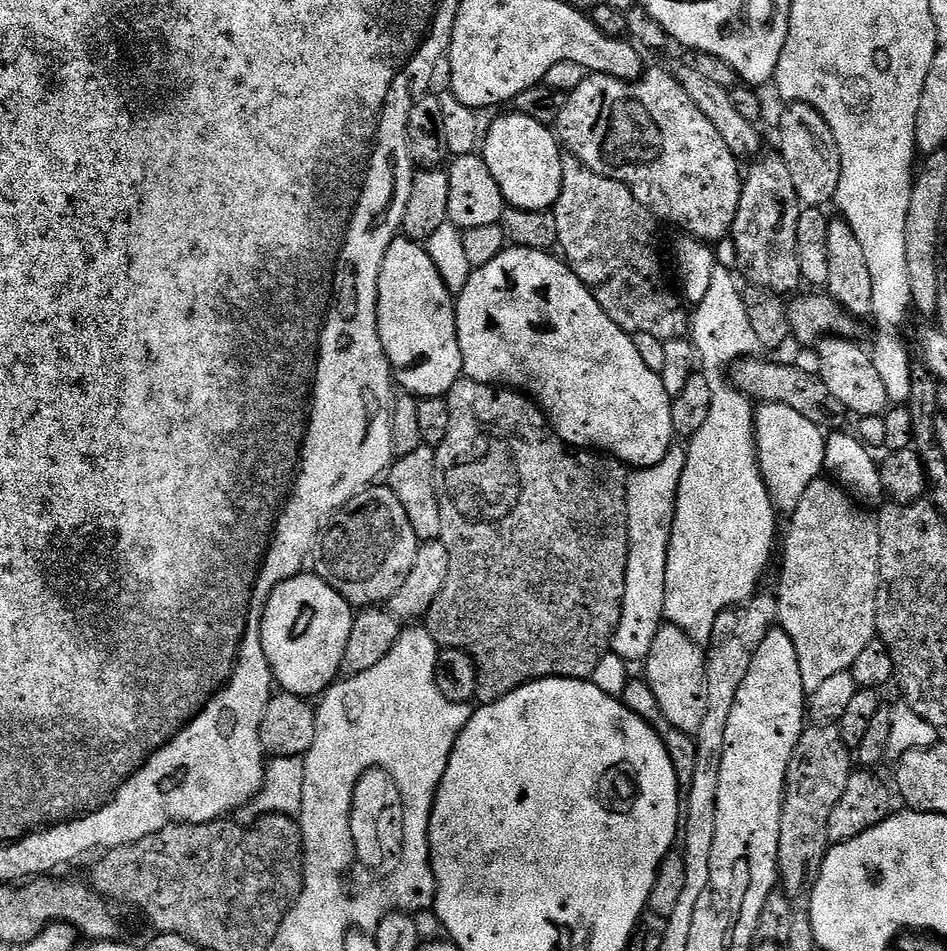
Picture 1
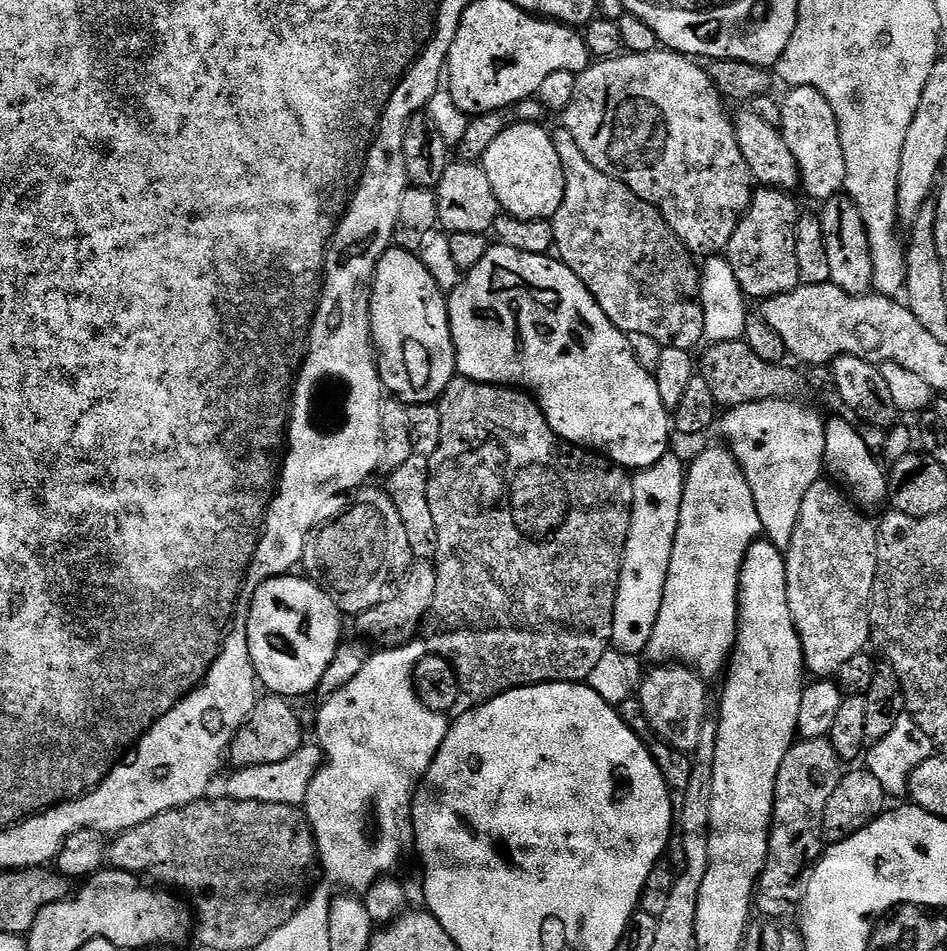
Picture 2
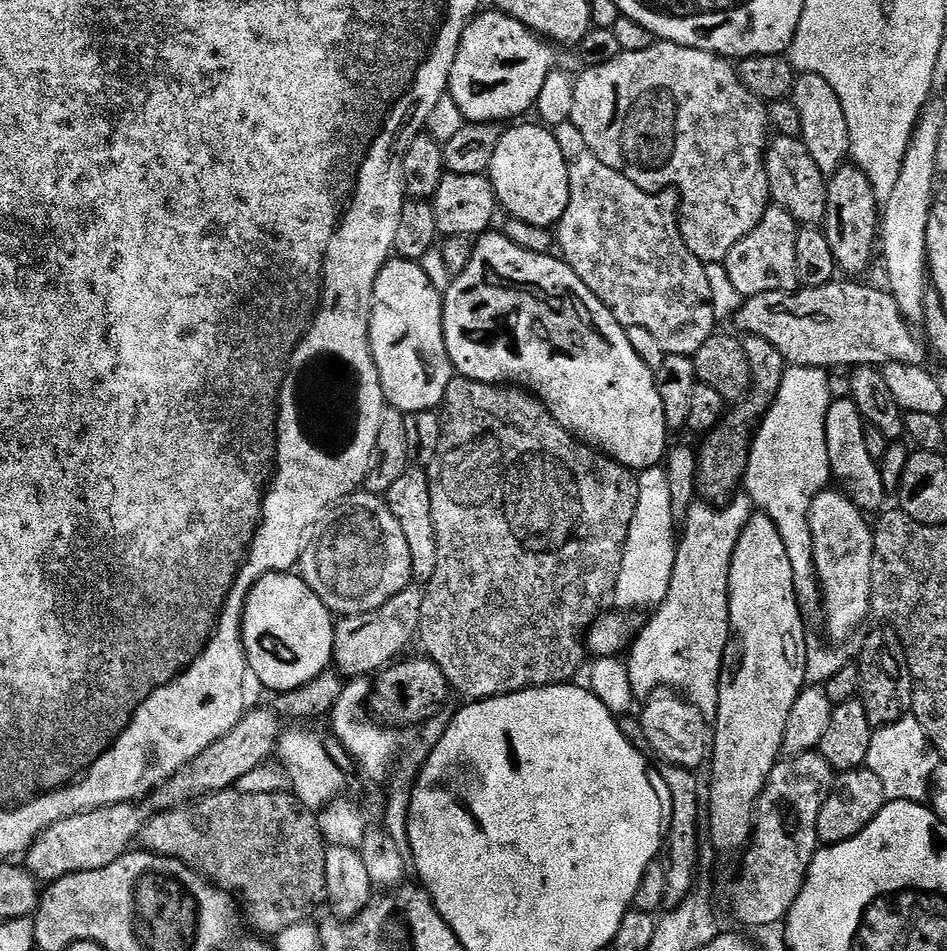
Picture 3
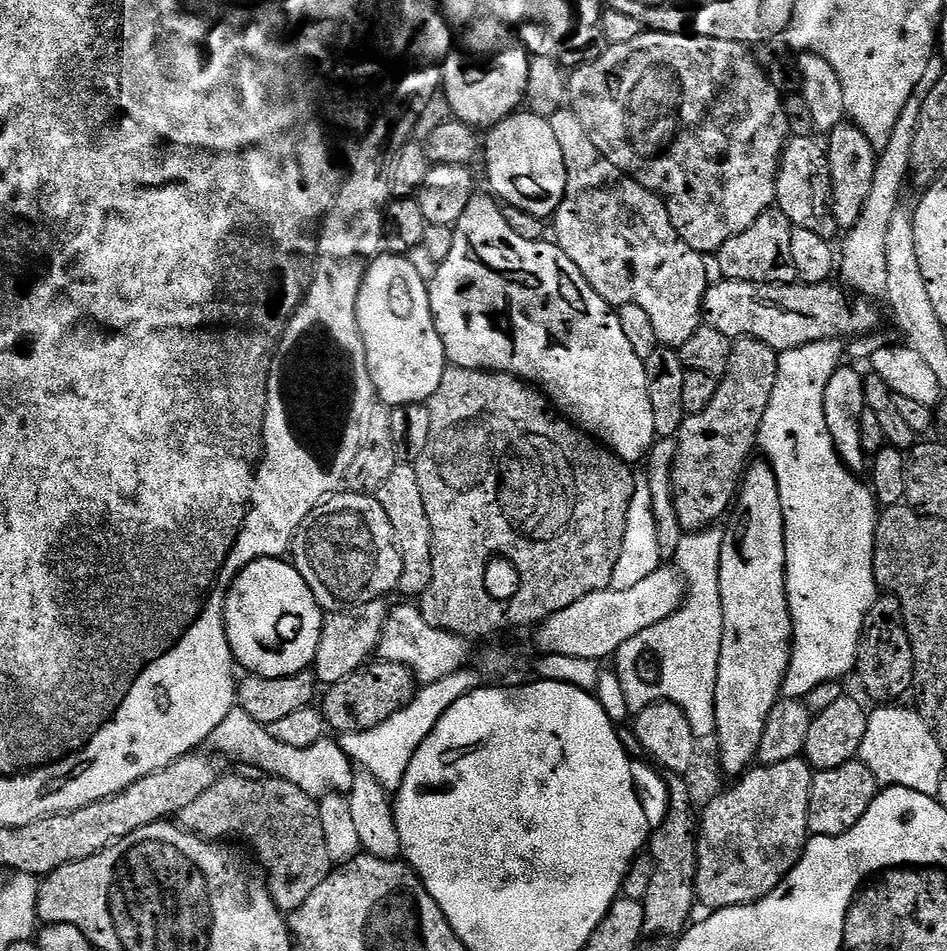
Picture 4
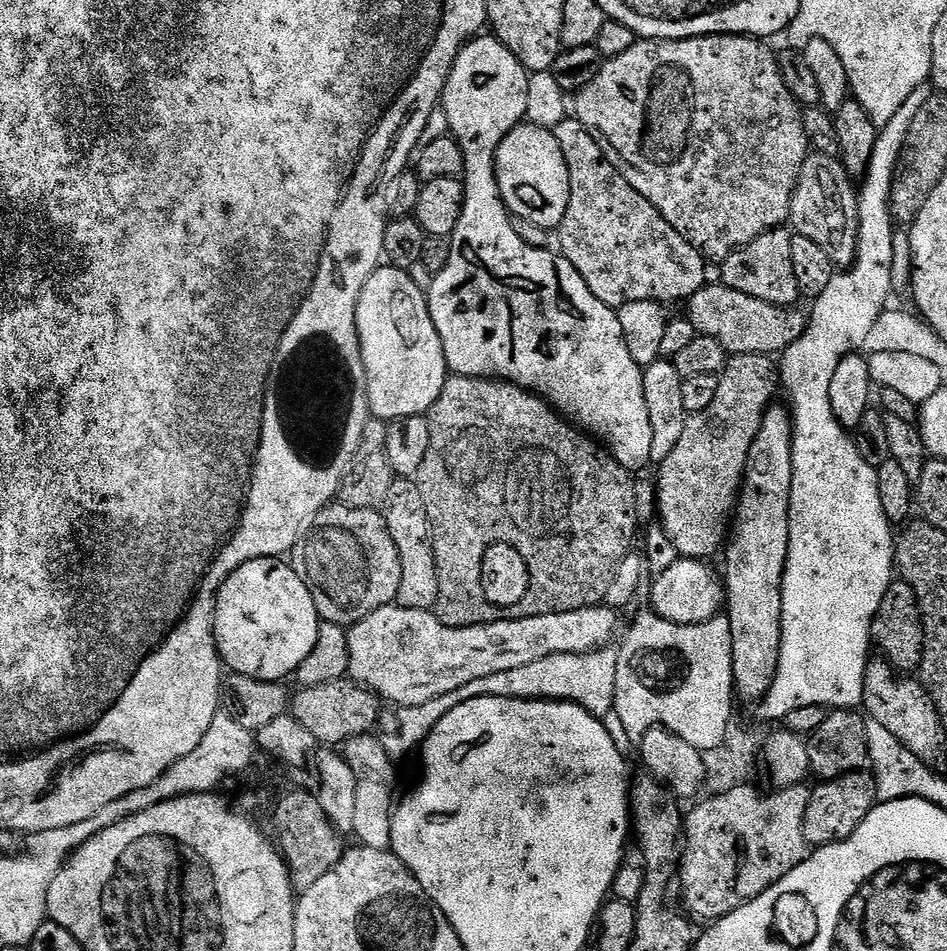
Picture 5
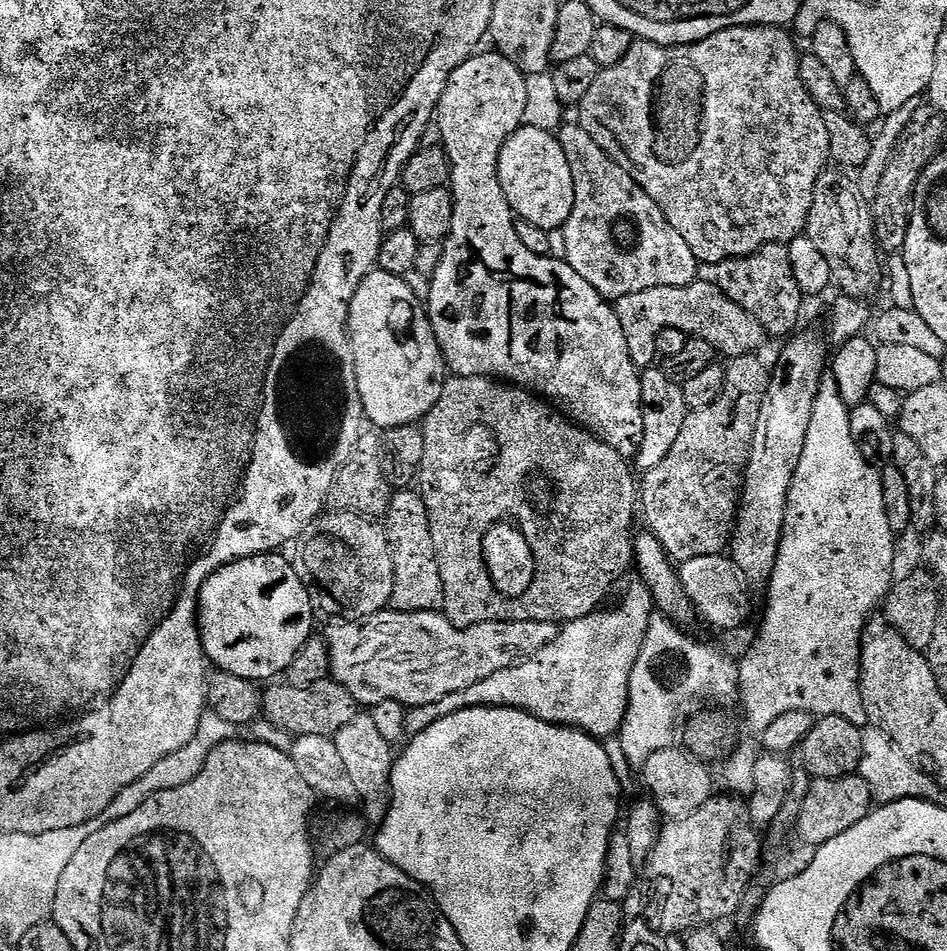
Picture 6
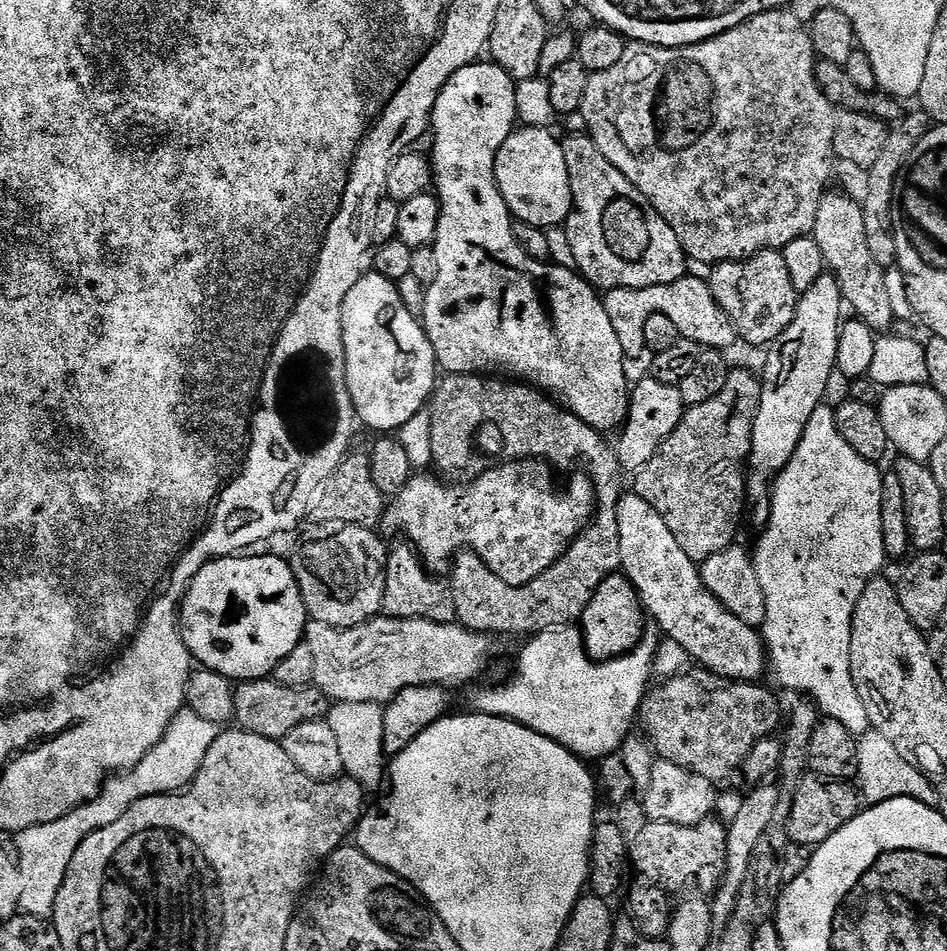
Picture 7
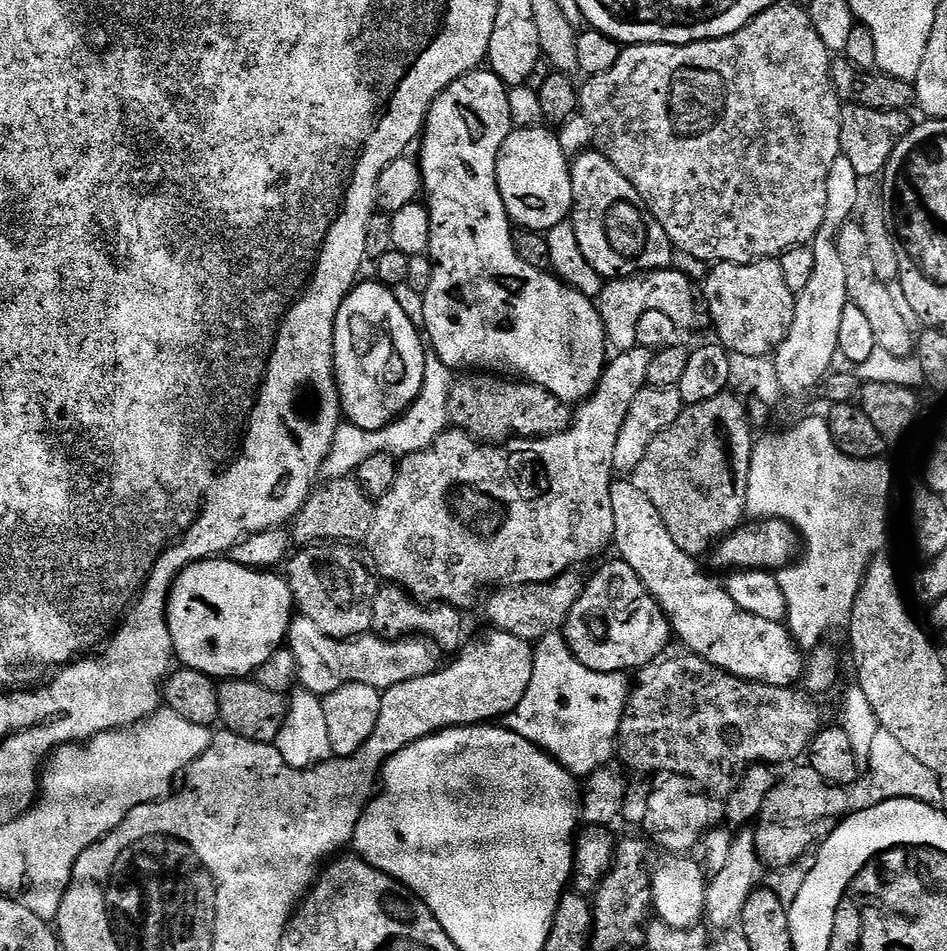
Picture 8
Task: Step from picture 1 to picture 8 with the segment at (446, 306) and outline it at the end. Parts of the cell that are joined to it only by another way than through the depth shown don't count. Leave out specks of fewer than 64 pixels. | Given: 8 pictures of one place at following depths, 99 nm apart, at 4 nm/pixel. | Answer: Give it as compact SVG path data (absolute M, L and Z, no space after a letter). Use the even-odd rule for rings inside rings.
M360 282L353 287L338 310L334 326L334 372L340 391L340 407L347 423L362 430L384 428L403 414L418 398L426 370L426 344L417 321L415 324L408 317L393 289L379 282L371 283Z

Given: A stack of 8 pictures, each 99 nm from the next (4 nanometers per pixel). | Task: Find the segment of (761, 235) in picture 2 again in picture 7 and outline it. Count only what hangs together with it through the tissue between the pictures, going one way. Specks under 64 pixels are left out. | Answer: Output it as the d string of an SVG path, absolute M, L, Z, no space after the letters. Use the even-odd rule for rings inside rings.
M783 251L758 252L748 260L729 260L715 265L710 275L712 293L734 322L737 337L748 344L770 346L794 322L798 294L790 283Z

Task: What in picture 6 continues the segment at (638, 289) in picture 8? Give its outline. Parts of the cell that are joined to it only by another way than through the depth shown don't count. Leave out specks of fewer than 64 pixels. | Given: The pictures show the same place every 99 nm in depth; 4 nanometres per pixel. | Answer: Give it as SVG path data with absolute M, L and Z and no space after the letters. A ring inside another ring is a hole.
M697 278L686 286L662 286L654 290L642 290L638 294L626 294L615 301L616 317L622 322L622 334L626 334L626 347L636 367L643 370L657 363L656 343L662 330L682 330L685 337L710 342L721 357L750 356L759 353L766 341L764 327L738 302L726 298L715 282L708 284Z

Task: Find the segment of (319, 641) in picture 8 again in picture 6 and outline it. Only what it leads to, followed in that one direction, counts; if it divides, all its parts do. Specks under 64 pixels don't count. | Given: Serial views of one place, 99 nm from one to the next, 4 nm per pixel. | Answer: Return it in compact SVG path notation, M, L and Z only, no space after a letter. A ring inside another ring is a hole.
M391 610L382 611L361 620L341 620L329 624L332 625L329 626L328 632L326 631L326 639L330 656L331 679L335 680L337 684L341 684L356 699L357 705L384 704L387 700L393 700L396 704L406 704L405 706L409 709L438 702L440 698L446 698L450 694L461 692L490 678L490 674L498 674L498 670L506 670L510 666L519 664L521 660L529 660L534 654L538 654L538 650L542 650L542 646L550 646L550 642L554 642L558 631L557 625L550 622L486 622L485 624L475 624L469 628L456 628L440 612L394 612Z

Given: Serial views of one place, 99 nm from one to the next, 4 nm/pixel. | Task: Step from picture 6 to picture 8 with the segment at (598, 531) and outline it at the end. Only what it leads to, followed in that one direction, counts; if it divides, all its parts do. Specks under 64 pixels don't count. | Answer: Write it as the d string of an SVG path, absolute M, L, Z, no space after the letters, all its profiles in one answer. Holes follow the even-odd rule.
M464 374L453 379L448 402L448 418L453 429L468 433L474 440L499 445L513 438L539 438L565 432L570 426L570 408L545 388L539 388L515 378L501 378L495 374ZM576 570L564 572L558 578L547 580L545 584L501 587L489 595L492 597L484 604L484 616L492 623L489 625L495 631L514 634L514 638L522 638L529 642L546 638L546 634L560 632L586 583L585 577L580 577L578 573Z

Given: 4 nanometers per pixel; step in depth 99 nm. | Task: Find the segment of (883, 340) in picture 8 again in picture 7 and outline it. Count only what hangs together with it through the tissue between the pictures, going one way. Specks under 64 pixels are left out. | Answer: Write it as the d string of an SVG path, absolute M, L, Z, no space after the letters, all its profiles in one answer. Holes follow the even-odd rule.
M828 190L821 195L818 206L818 218L812 226L812 235L816 237L818 246L822 246L822 258L827 271L835 276L843 303L852 307L851 315L860 320L866 326L870 326L877 334L884 334L889 331L895 321L893 307L890 304L889 291L886 290L886 269L874 260L870 254L869 243L866 242L865 219L863 218L863 206L859 199L847 196L844 192L832 192Z

